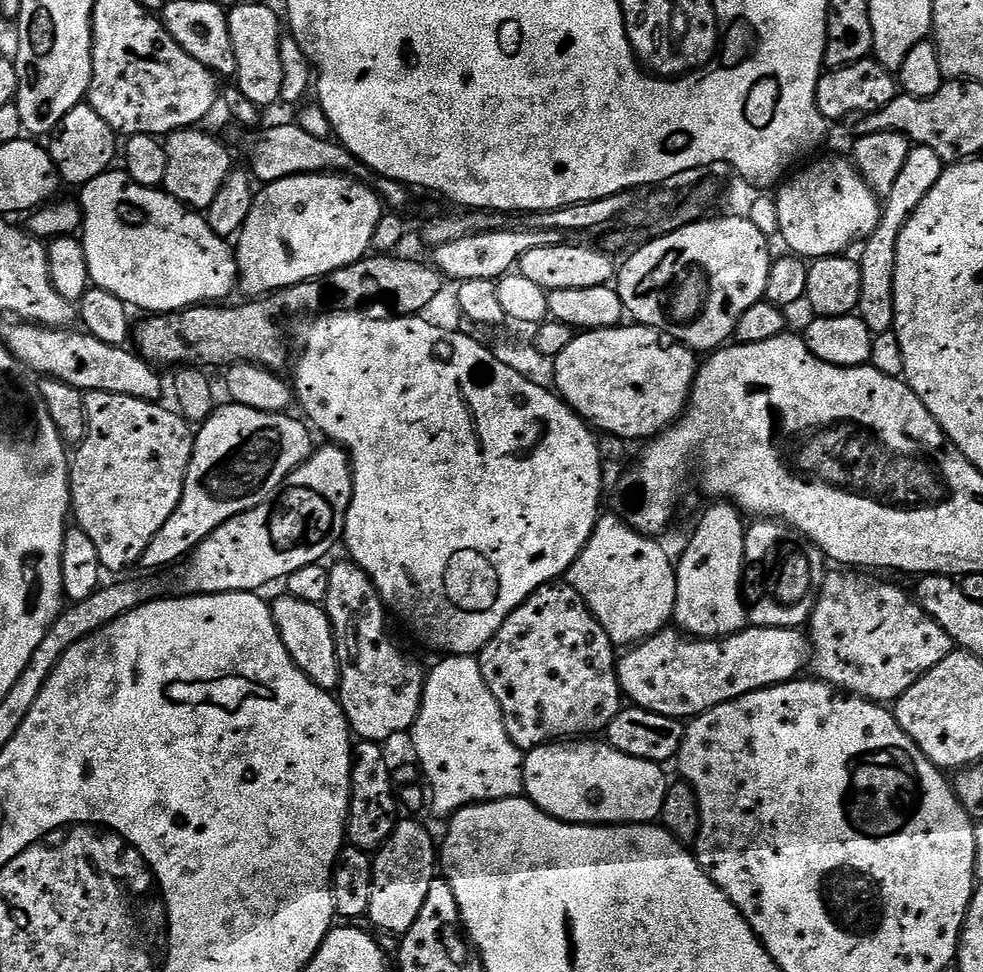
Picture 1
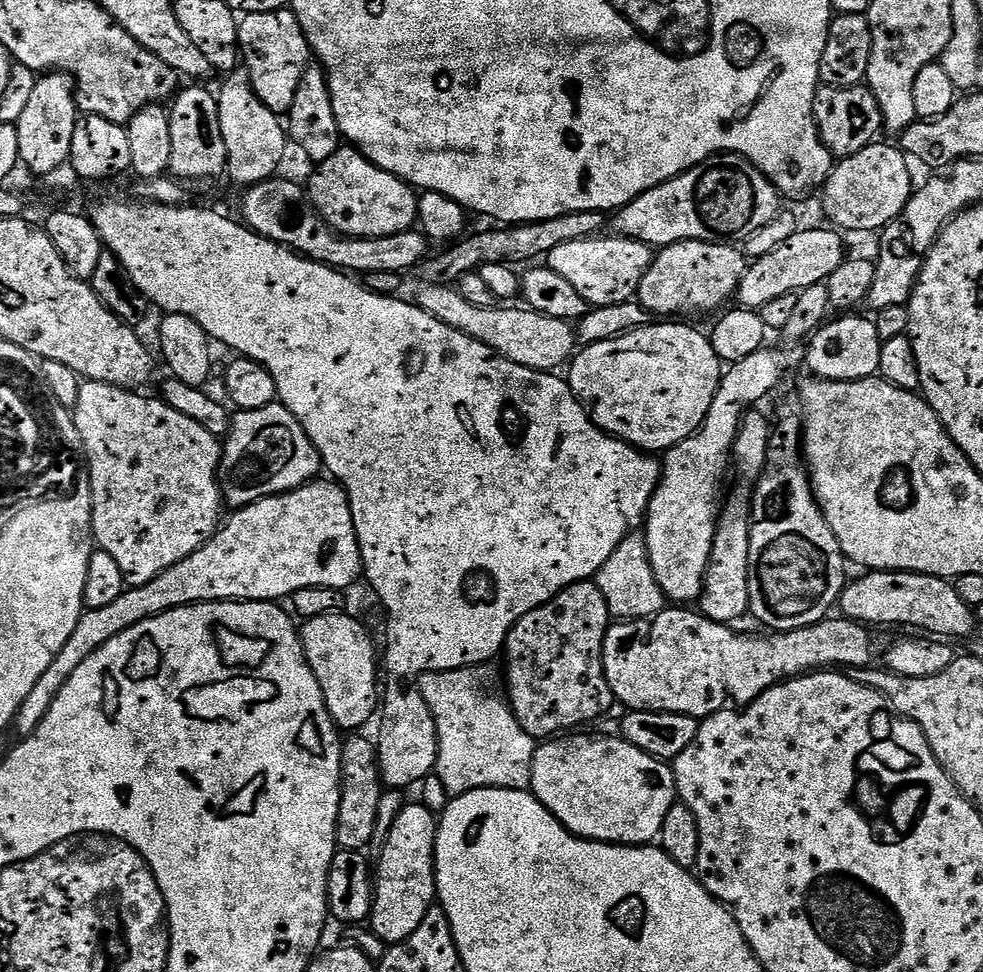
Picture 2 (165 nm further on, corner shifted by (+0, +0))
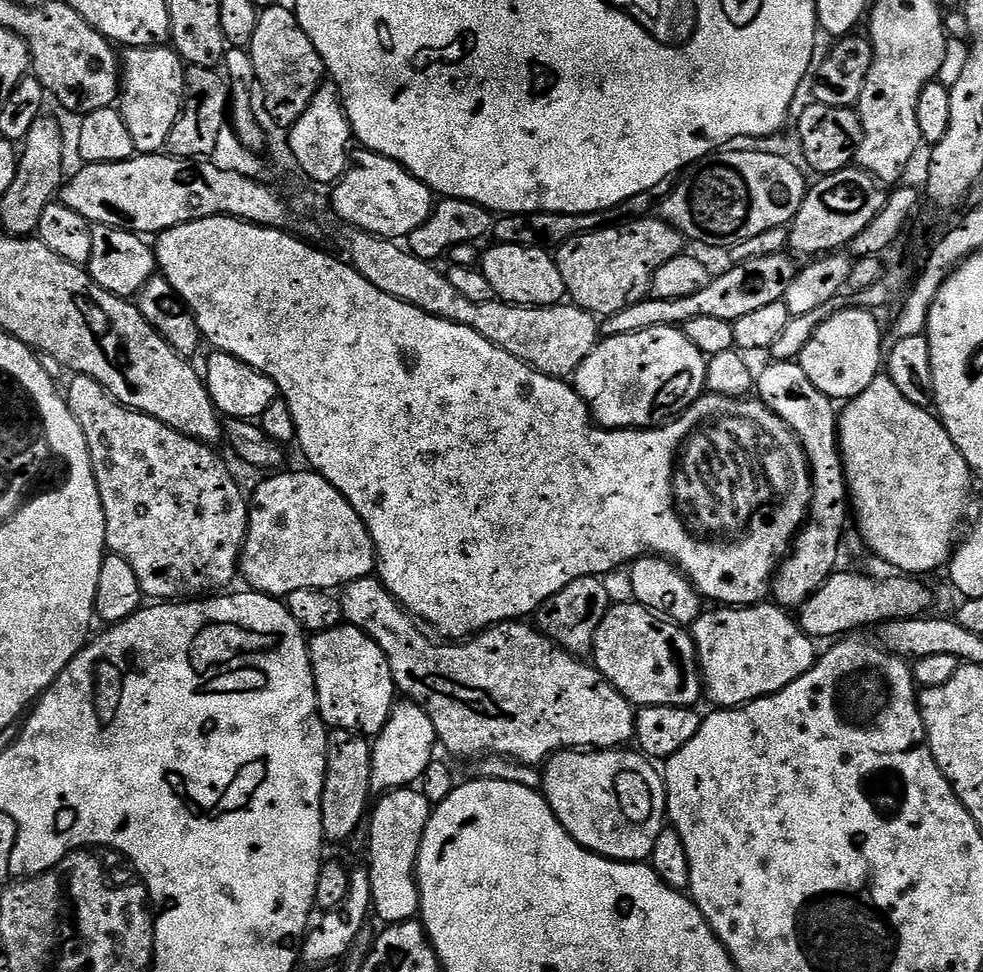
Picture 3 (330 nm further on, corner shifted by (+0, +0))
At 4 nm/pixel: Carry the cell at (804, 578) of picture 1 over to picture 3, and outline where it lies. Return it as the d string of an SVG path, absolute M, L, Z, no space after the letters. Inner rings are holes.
M777 360L768 362L764 369L759 369L754 380L755 395L762 401L773 417L785 428L789 428L800 439L808 466L812 470L812 505L808 507L808 515L804 527L796 533L790 551L781 559L770 585L770 596L779 607L785 610L799 609L820 587L828 581L828 577L837 571L836 559L840 556L840 539L844 536L844 523L850 520L850 497L848 479L844 476L844 459L840 456L840 425L838 423L837 405L814 382L810 382L806 370L796 360Z

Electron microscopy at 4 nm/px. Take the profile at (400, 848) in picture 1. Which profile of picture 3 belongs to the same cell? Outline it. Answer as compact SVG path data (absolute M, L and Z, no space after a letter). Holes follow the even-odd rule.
M409 786L407 788L397 788L395 792L385 792L379 797L380 800L375 801L374 807L370 812L370 819L366 824L366 832L368 828L368 861L366 861L366 867L368 873L370 874L370 894L372 895L372 910L375 916L375 919L384 920L385 925L390 924L401 924L407 920L417 919L418 913L420 911L420 891L416 885L416 863L418 862L418 854L420 853L420 847L422 846L422 838L426 834L426 826L430 822L432 817L433 804L425 798L423 792L417 790L415 787Z

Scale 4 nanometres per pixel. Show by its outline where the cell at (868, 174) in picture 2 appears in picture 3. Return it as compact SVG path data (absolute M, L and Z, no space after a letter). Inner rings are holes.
M859 166L831 172L828 176L820 176L817 181L816 185L813 183L807 189L805 200L788 228L787 247L793 253L801 252L808 256L804 258L816 258L847 249L849 242L858 238L858 234L862 234L862 230L878 218L886 199L880 181Z

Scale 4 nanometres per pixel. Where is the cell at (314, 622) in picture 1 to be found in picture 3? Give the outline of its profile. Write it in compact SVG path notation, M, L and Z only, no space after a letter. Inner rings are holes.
M347 622L325 632L317 632L308 640L308 657L316 683L316 704L329 729L350 730L359 736L375 738L386 726L398 689L386 654L370 638Z

